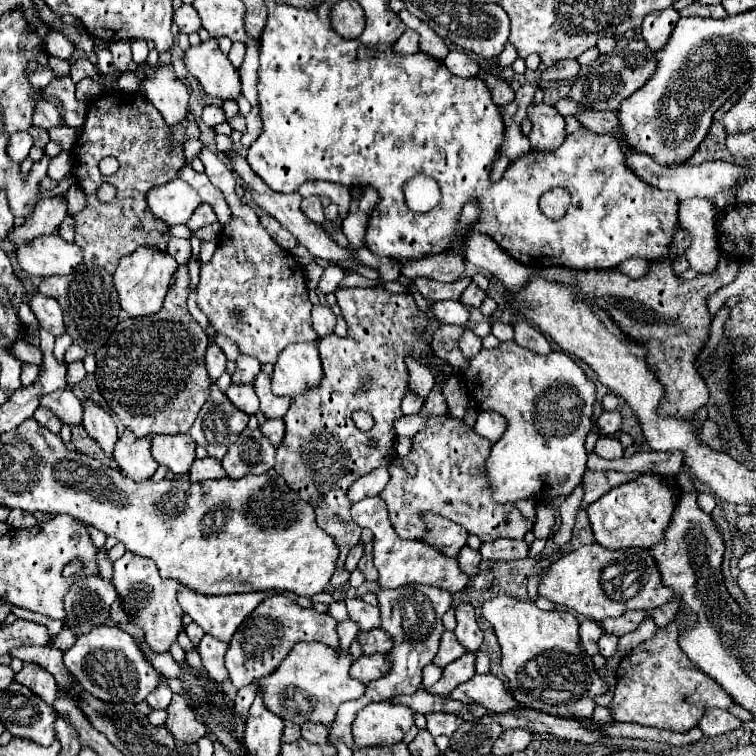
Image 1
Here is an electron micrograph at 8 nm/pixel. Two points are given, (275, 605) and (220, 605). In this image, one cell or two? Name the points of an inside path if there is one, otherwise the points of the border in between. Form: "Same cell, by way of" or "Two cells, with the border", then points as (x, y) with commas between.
Two cells, with the border (229, 643), (238, 626), (254, 611), (254, 608), (260, 602), (276, 594), (286, 594)

